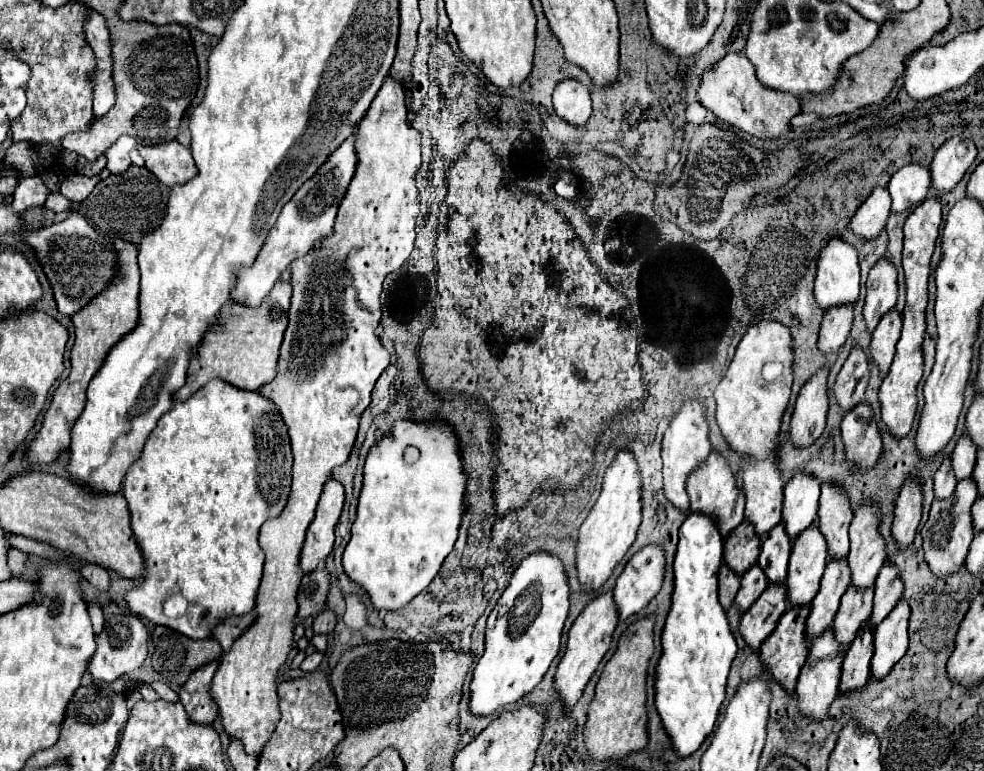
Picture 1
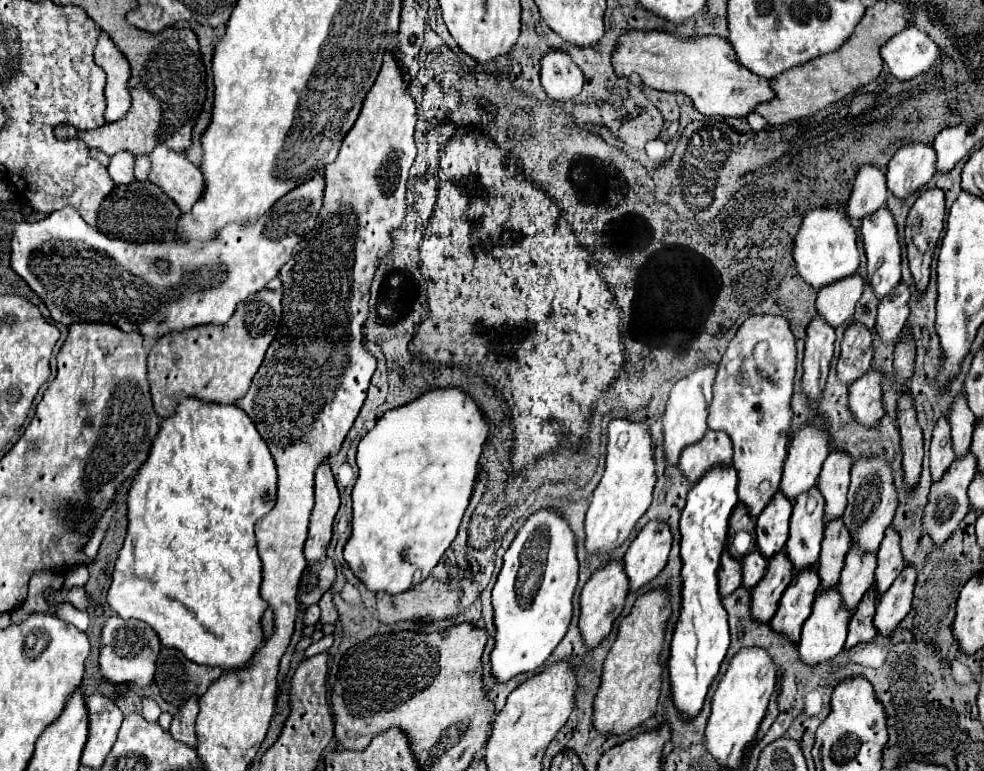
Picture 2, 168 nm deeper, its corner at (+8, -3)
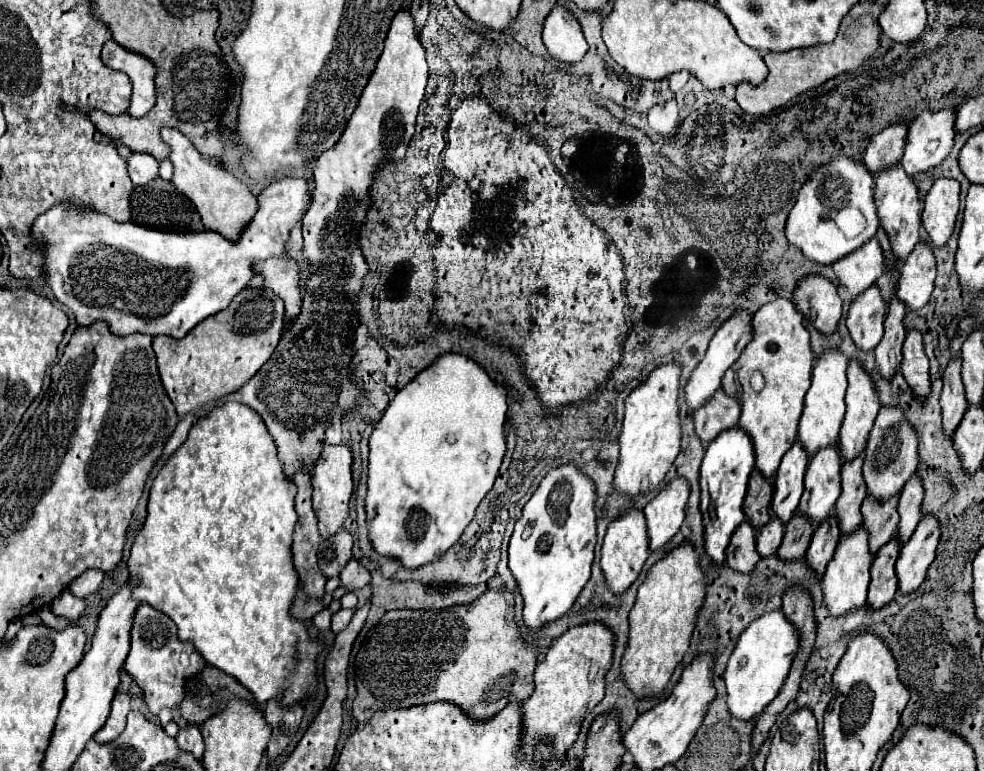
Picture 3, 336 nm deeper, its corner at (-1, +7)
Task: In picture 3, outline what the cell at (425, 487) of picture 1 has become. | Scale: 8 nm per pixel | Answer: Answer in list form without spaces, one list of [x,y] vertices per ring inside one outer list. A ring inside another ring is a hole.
[[[444,354],[396,392],[370,436],[366,512],[370,540],[378,554],[398,558],[406,568],[420,568],[440,558],[462,536],[478,504],[494,486],[506,454],[506,410],[506,390],[462,354]]]

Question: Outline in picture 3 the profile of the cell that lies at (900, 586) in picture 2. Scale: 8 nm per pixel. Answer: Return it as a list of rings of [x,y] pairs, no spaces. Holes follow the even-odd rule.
[[[922,514],[914,534],[902,544],[896,562],[896,574],[900,580],[900,592],[908,594],[916,590],[926,578],[928,566],[934,560],[934,552],[940,540],[940,524],[934,514]]]

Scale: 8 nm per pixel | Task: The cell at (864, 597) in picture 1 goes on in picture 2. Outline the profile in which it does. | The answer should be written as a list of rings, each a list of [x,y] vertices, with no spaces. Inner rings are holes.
[[[851,546],[851,550],[847,552],[837,590],[841,594],[843,606],[851,614],[857,608],[857,604],[861,602],[863,594],[875,584],[875,578],[873,578],[875,564],[877,564],[875,554],[863,554],[855,546]]]

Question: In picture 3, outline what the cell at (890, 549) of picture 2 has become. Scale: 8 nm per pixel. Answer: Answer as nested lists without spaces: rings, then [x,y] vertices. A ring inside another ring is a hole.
[[[914,472],[900,494],[900,504],[898,504],[898,514],[900,514],[898,538],[900,538],[900,542],[906,542],[912,536],[912,532],[916,530],[916,526],[922,518],[922,512],[920,512],[922,500],[924,500],[922,478],[918,478],[918,472]]]

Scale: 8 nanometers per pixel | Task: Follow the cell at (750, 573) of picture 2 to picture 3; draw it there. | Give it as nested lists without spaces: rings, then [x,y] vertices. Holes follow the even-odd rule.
[[[770,518],[770,522],[766,526],[762,526],[762,530],[758,532],[756,538],[756,546],[760,556],[768,556],[768,554],[776,554],[780,544],[782,544],[782,536],[784,536],[784,524],[778,518]]]

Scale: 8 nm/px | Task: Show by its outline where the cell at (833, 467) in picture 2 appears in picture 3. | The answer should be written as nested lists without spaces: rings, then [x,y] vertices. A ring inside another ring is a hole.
[[[858,360],[848,362],[846,416],[840,428],[840,452],[844,462],[852,460],[866,446],[874,418],[880,410],[878,390]]]

